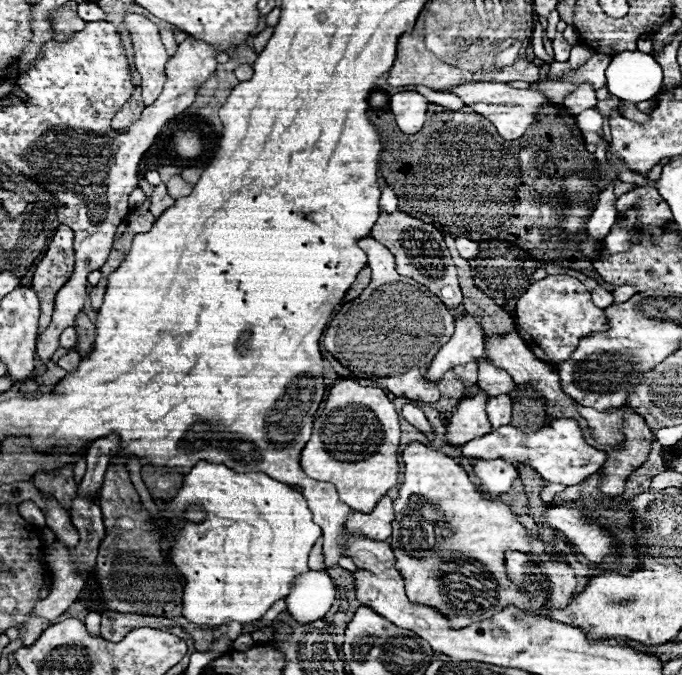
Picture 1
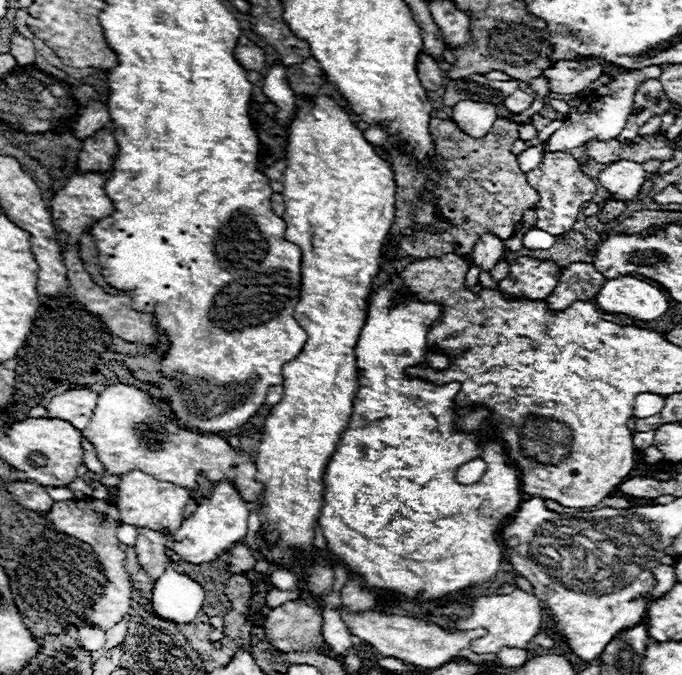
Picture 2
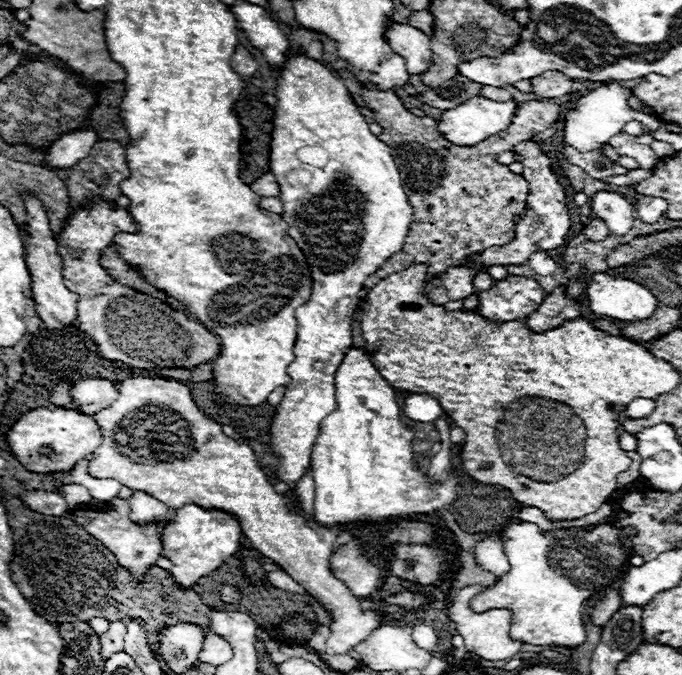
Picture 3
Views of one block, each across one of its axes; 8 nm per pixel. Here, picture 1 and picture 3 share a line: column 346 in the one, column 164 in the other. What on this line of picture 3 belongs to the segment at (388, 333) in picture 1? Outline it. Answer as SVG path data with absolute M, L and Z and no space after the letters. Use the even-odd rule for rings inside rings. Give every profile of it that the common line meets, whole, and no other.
M94 204L86 210L74 210L74 214L68 218L64 232L60 234L60 256L64 260L64 280L66 286L80 296L78 300L78 316L80 316L80 330L92 336L94 344L98 346L100 354L108 360L124 362L132 368L142 370L162 370L162 368L196 368L200 364L206 364L214 360L220 354L218 338L208 332L202 324L188 320L188 316L180 310L170 308L170 304L162 302L160 298L142 294L138 290L132 290L120 282L116 282L102 266L100 266L100 254L104 248L113 243L115 235L121 232L130 234L138 232L138 224L132 220L132 216L122 208L112 208L110 204Z

